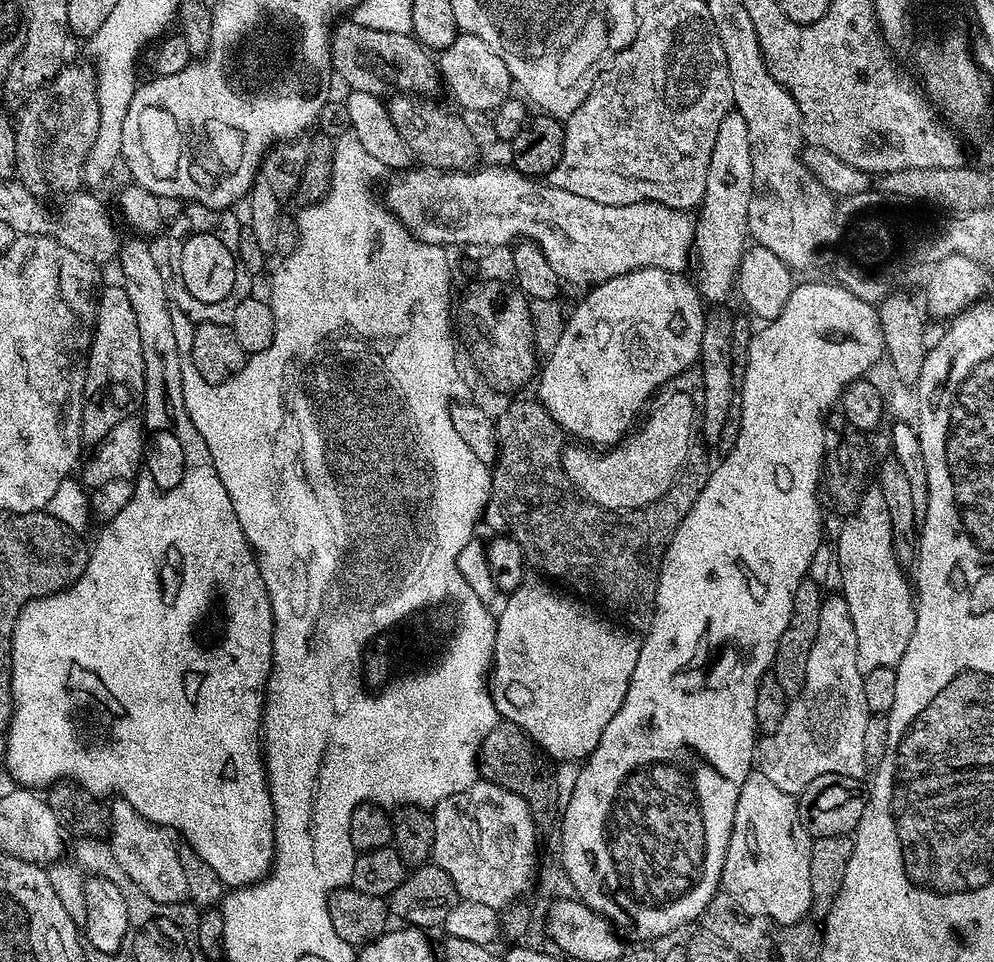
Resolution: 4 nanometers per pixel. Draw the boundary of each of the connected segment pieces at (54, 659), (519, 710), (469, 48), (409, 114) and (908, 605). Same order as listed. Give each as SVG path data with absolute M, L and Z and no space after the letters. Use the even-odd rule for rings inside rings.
M125 239L121 243L119 264L120 272L124 275L122 286L126 290L126 298L130 298L134 319L138 322L138 339L142 342L142 419L149 433L157 432L165 436L164 453L157 458L156 468L164 475L166 483L173 484L163 488L156 481L154 473L141 471L131 485L132 497L112 517L107 517L108 525L101 530L96 545L91 545L88 565L82 578L61 592L32 600L18 614L16 625L12 628L12 720L6 729L8 741L4 744L4 764L9 774L17 780L15 783L26 789L44 790L57 782L75 782L94 796L108 798L115 794L128 802L142 818L175 830L182 837L183 843L196 851L198 858L218 873L224 885L235 890L264 879L272 868L272 857L276 854L276 819L268 793L268 774L264 770L262 751L266 689L268 675L272 672L272 607L262 582L260 567L256 565L256 553L242 534L242 526L238 526L238 514L234 514L234 506L226 494L226 486L222 486L222 478L218 478L218 470L214 470L214 458L202 434L198 434L194 422L190 422L186 414L182 394L182 362L185 357L178 350L178 325L172 321L174 308L170 303L170 284L165 269L164 272L160 269L155 254L140 240ZM176 471L180 471L177 480Z
M525 575L519 586L507 593L506 599L499 605L492 647L490 691L497 713L503 719L505 716L509 725L519 728L545 757L553 756L556 762L583 762L594 746L598 746L598 738L602 738L606 722L618 714L618 706L622 706L626 698L634 666L638 666L640 651L631 637L605 627L604 623L595 619L579 599L563 596L551 586L539 575Z
M467 34L457 35L448 48L443 49L438 56L438 76L442 88L448 91L448 96L457 104L457 109L465 108L468 112L491 113L503 100L509 99L513 91L514 81L510 70L506 70L506 62L482 42L482 38Z
M396 94L386 104L389 117L411 155L425 167L440 171L461 172L473 169L478 162L478 144L467 122L458 116L459 113L452 113L428 99L418 94Z
M878 486L865 488L860 504L844 520L841 537L834 543L835 557L841 572L839 591L850 606L850 618L854 622L854 634L858 634L858 670L869 672L879 668L895 668L896 663L906 654L910 634L914 634L916 621L916 601L914 588L904 577L905 569L896 559L890 510L886 510L886 498Z

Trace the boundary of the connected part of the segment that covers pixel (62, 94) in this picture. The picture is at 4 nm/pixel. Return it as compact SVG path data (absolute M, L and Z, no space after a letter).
M70 64L61 67L53 77L53 79L48 80L47 83L43 84L40 88L33 89L27 95L26 104L22 108L22 112L19 118L16 118L15 123L15 175L19 180L19 183L23 185L24 188L30 190L31 193L36 195L38 198L45 198L44 196L48 195L52 190L66 190L65 192L77 191L83 185L84 178L84 168L86 157L89 154L89 151L95 144L96 135L98 133L98 125L100 121L100 110L98 110L98 100L97 100L97 90L96 90L96 72L93 65L88 64Z

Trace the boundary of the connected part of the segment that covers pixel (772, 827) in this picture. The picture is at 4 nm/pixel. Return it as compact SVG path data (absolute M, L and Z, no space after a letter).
M754 770L742 782L742 794L734 810L734 826L730 830L730 842L726 846L726 862L720 879L723 891L742 906L748 914L767 916L775 924L797 924L811 908L810 854L813 837L802 826L798 800L793 793L778 790L770 778Z

